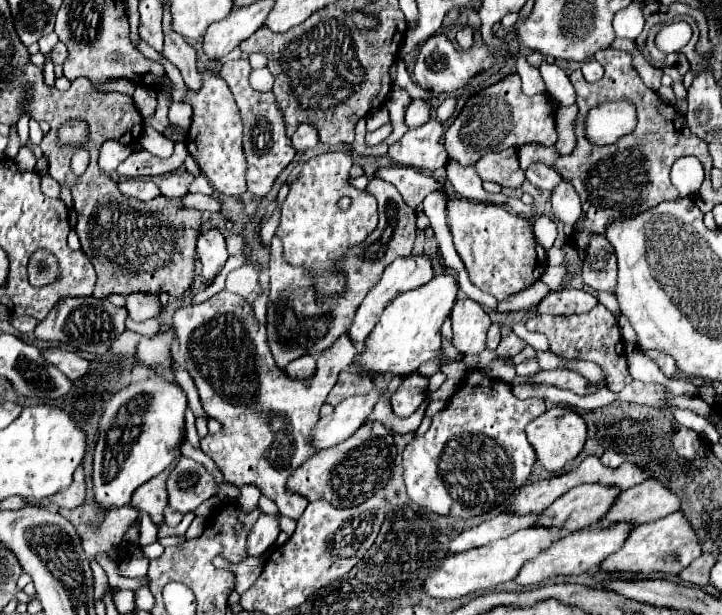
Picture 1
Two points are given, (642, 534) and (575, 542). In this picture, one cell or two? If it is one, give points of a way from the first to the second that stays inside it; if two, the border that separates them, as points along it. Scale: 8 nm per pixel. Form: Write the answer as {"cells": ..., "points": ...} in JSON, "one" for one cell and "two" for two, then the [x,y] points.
{"cells":"two","points":[[599,568],[609,555],[616,553],[623,547],[627,537],[631,534],[632,528],[635,528],[636,525]]}

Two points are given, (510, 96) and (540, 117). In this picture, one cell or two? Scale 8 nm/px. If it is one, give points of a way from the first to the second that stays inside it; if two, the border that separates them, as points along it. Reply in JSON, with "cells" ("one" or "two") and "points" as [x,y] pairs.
{"cells":"one","points":[[521,111]]}

